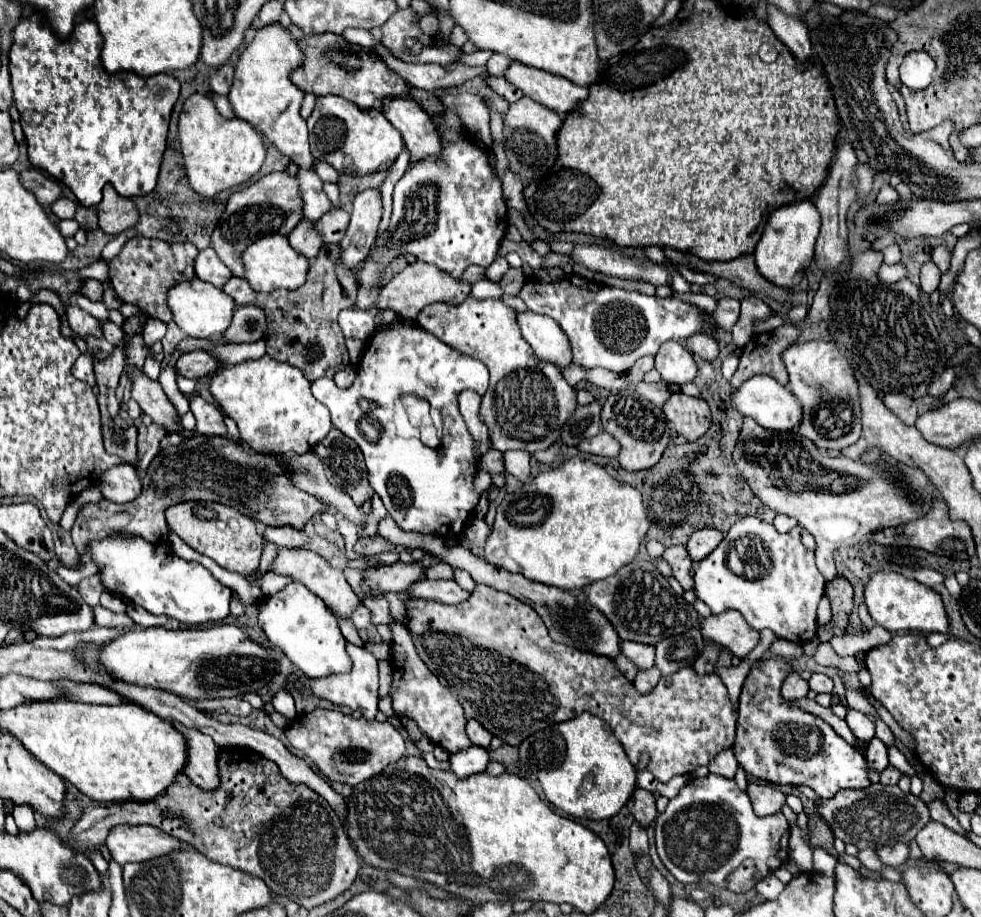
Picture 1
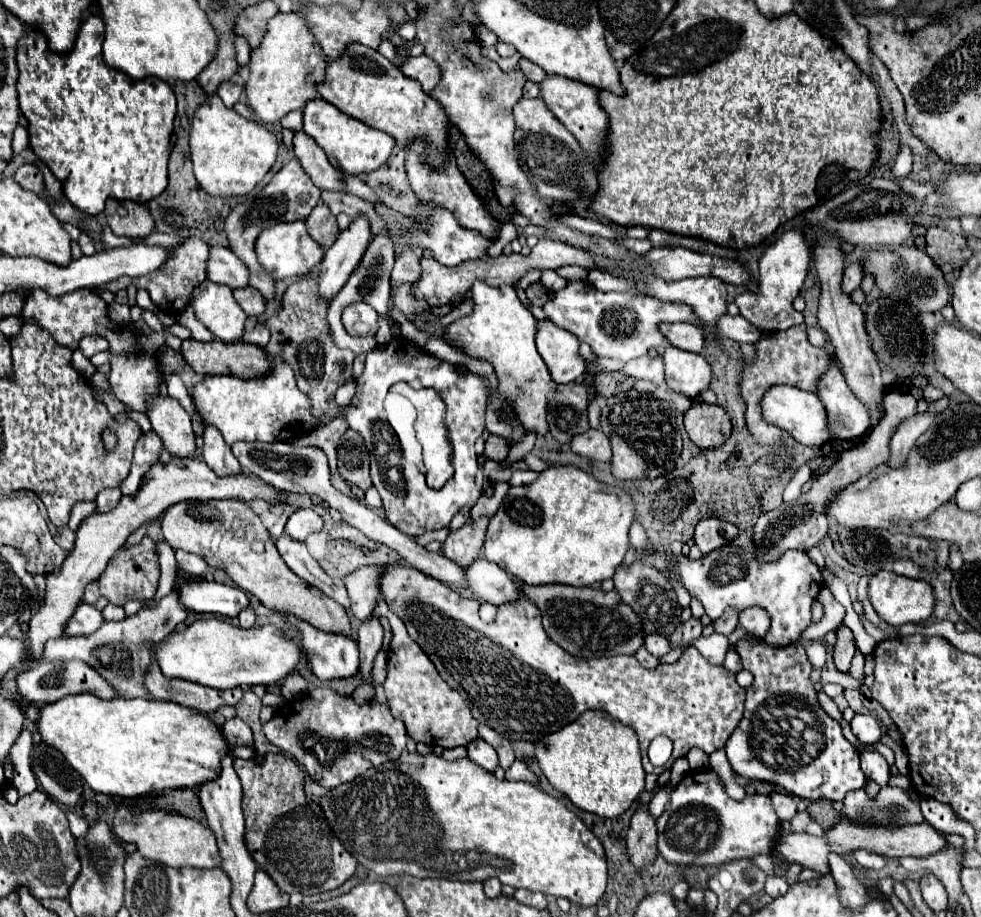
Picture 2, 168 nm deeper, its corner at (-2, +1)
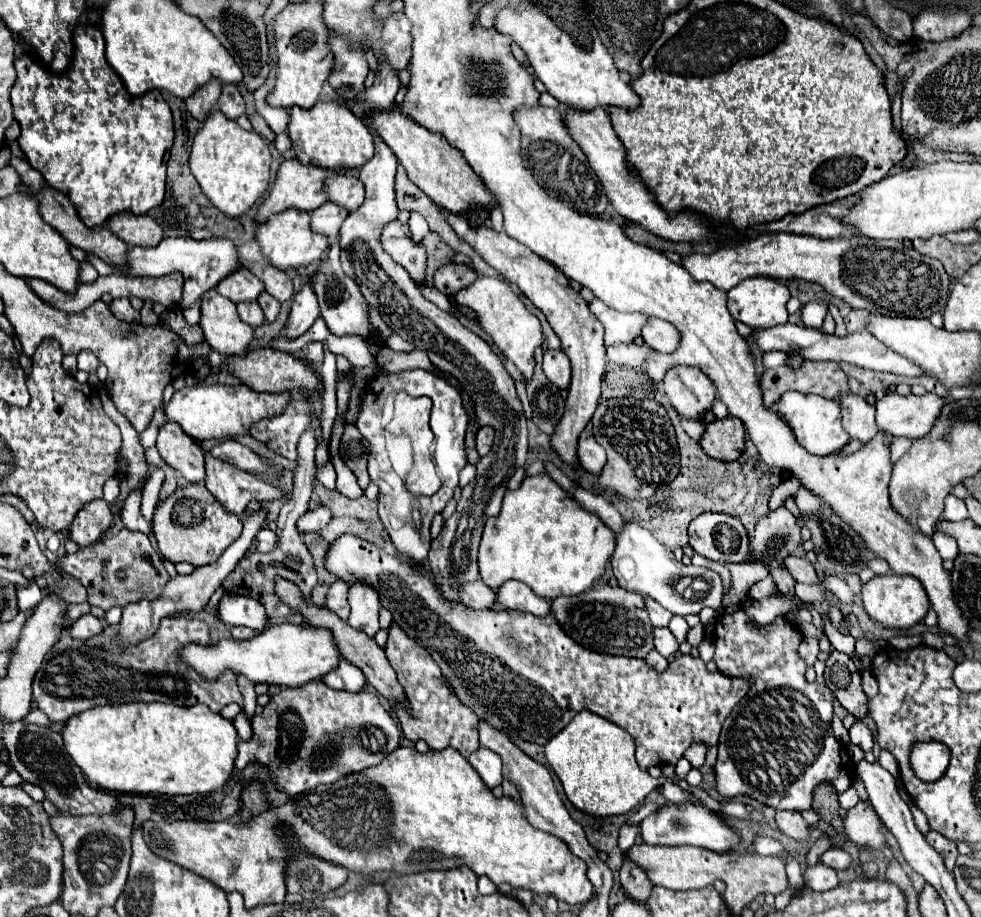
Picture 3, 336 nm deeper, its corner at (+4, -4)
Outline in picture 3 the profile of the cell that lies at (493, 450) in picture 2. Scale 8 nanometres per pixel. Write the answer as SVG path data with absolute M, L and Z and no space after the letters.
M482 426L476 432L476 450L478 450L480 456L484 456L486 452L490 452L492 440L494 440L494 428L492 426Z

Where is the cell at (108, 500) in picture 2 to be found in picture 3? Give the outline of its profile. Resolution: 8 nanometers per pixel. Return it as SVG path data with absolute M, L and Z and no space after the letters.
M106 500L88 502L76 516L68 528L68 538L78 546L92 546L114 526L114 514Z

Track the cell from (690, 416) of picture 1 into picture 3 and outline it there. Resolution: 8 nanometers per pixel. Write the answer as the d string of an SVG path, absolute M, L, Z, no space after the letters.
M728 416L724 420L714 420L712 424L708 424L700 446L708 456L732 462L738 460L740 454L746 450L744 442L744 424L738 418Z

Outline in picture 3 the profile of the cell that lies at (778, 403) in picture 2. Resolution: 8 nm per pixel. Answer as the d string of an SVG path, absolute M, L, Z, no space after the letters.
M786 392L782 400L776 402L776 410L786 418L790 428L794 430L798 442L810 452L818 456L828 456L840 452L852 438L842 428L842 414L840 404L836 400L828 400L814 394L800 394L800 392Z

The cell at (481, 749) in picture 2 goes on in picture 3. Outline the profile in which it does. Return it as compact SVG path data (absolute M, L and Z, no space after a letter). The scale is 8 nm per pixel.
M480 748L480 752L474 752L474 756L468 758L468 762L476 768L488 788L502 784L502 760L500 756L494 756L494 752L486 752L486 748Z

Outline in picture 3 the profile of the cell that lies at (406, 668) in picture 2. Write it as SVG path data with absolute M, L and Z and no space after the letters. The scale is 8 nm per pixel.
M390 624L390 634L388 634L388 642L384 646L384 652L386 652L392 668L396 670L398 682L402 684L402 688L408 696L408 704L410 704L410 710L392 706L392 710L396 712L396 716L402 724L404 736L412 742L426 740L426 744L432 750L454 748L464 758L468 758L472 752L476 752L480 746L478 744L478 716L458 700L458 696L452 692L448 680L442 676L442 670L430 658L430 654L416 640L406 636L398 624Z

